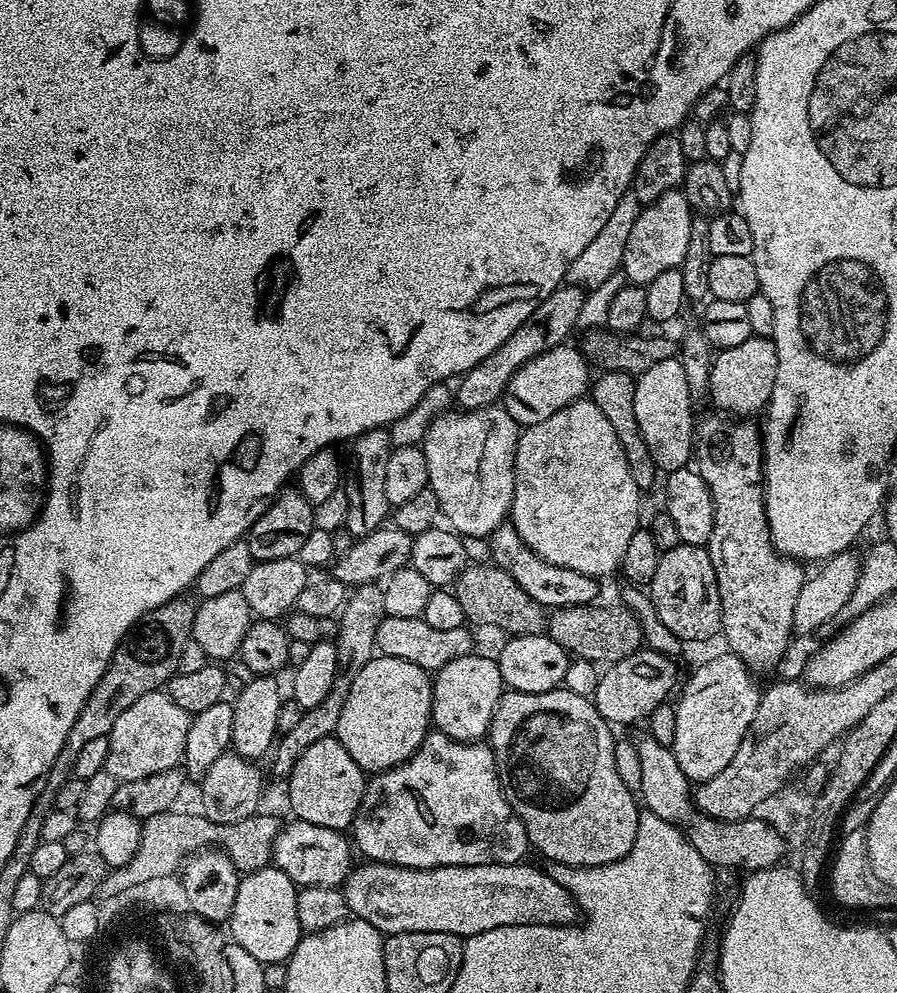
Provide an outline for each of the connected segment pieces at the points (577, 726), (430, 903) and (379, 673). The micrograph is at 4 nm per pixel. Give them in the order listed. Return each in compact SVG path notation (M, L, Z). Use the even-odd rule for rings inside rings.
M563 686L554 690L546 690L542 694L505 691L494 710L494 718L490 729L490 747L492 753L496 756L496 772L500 776L500 785L504 788L504 796L523 822L529 845L535 851L537 848L546 859L552 860L553 865L565 864L571 868L606 866L610 862L621 860L634 844L634 838L638 832L638 818L642 808L637 797L626 786L626 782L622 782L622 778L618 778L618 770L614 770L614 750L612 749L614 735L612 736L611 731L613 732L613 729L608 721L601 718L595 703L589 697L574 694L570 689Z
M360 862L348 873L342 891L353 917L370 922L382 934L441 932L461 938L498 926L577 923L576 900L547 871L529 862L403 868L397 864Z
M379 654L358 670L334 735L365 773L398 766L422 746L432 719L432 682L433 677L414 662Z

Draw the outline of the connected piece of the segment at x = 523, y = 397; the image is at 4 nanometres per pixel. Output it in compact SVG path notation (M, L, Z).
M565 342L530 358L530 362L526 362L512 375L502 407L517 424L527 426L542 422L542 418L550 418L550 414L581 399L589 391L590 365L584 359L583 351L579 347L571 348L570 345L571 343Z

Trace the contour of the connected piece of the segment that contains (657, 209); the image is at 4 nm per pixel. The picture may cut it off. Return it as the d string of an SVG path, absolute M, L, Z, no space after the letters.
M680 190L662 194L653 204L641 207L626 242L622 265L623 272L631 283L647 286L651 280L658 278L658 274L662 274L662 270L681 267L690 241L693 215L692 207Z

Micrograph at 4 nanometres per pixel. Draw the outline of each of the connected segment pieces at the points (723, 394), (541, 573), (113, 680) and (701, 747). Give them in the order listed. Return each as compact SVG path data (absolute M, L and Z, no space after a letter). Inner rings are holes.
M751 336L739 346L721 348L715 353L712 369L708 375L708 396L717 404L721 413L732 418L752 418L755 412L763 413L772 398L774 382L778 378L778 350L776 343L767 336Z
M511 522L500 524L492 531L490 537L492 545L492 560L494 564L502 570L509 572L517 582L546 610L555 610L557 608L573 608L583 604L593 603L597 599L600 588L597 577L578 574L578 570L566 570L538 558L522 542L518 530Z
M179 595L163 604L161 608L155 608L117 646L106 674L102 674L98 686L94 686L74 726L70 726L70 734L50 773L50 780L54 783L60 784L67 776L73 775L72 767L78 758L78 750L82 750L82 746L86 746L86 742L91 742L93 738L107 736L114 726L114 718L118 718L122 710L134 706L134 702L138 702L142 694L163 689L171 677L177 674L178 658L183 648L188 645L188 641L192 639L197 607L195 603L184 599L188 598Z
M722 652L722 654L702 663L687 680L682 690L681 696L678 702L676 701L674 706L676 709L676 730L674 732L674 742L671 744L670 747L672 749L672 753L674 753L675 755L675 758L677 758L678 760L678 766L681 767L682 772L686 774L688 780L691 783L697 784L708 781L716 774L721 773L722 770L726 768L727 763L729 763L731 759L734 758L735 751L738 750L739 743L742 742L742 738L745 737L746 730L749 729L750 722L752 722L757 716L758 702L760 701L761 689L760 686L757 686L755 680L757 679L753 676L753 673L749 671L748 667L742 662L742 660L736 655L729 652Z

